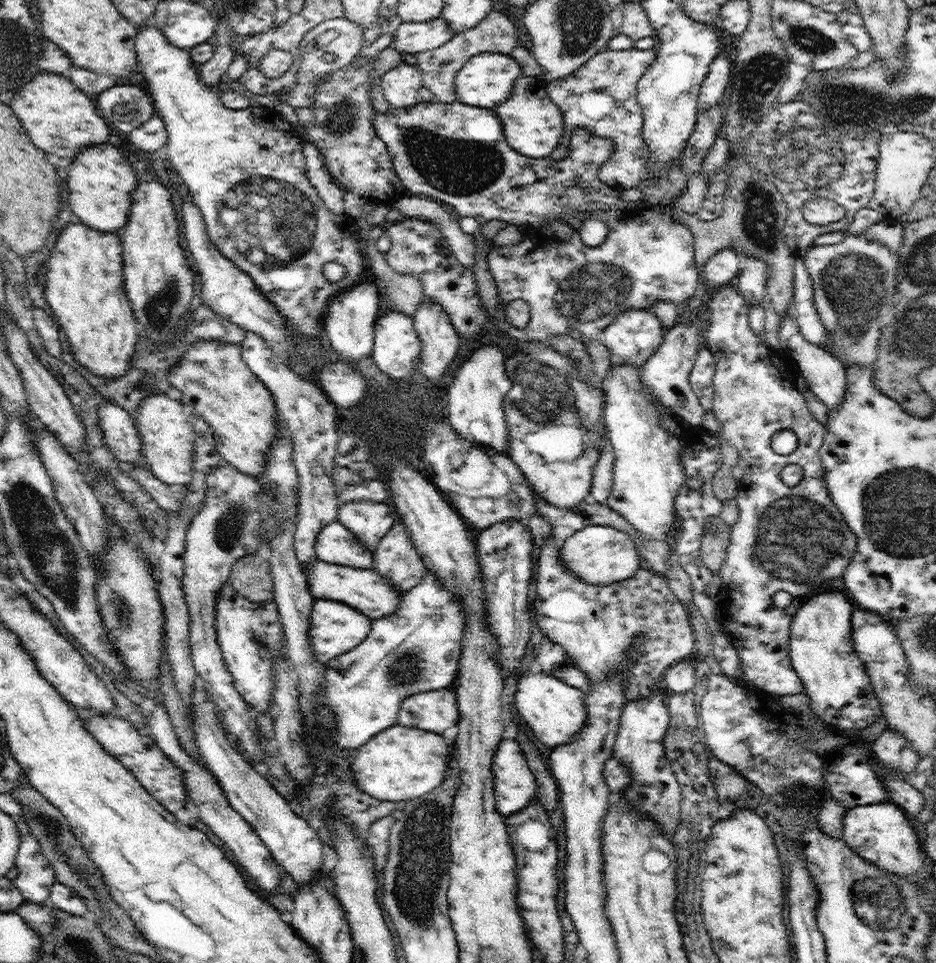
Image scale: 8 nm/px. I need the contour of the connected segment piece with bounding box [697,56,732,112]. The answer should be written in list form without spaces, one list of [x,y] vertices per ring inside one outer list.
[[[716,56],[714,62],[709,66],[708,76],[700,87],[697,101],[699,112],[714,107],[714,104],[720,101],[724,88],[730,82],[730,76],[732,76],[732,64],[730,64],[730,60],[726,56]]]

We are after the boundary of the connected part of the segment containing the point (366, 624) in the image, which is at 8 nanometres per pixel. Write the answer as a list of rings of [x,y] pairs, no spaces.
[[[315,599],[310,614],[310,647],[314,657],[326,664],[330,659],[356,648],[370,634],[371,621],[342,601]]]

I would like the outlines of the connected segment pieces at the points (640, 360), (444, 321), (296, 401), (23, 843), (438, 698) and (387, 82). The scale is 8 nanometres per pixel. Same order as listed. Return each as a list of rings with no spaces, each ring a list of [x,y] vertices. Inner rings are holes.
[[[630,308],[603,331],[602,340],[610,352],[625,364],[642,367],[662,344],[665,327],[651,310]]]
[[[423,296],[421,306],[411,317],[422,343],[421,370],[435,384],[457,357],[461,339],[445,309],[432,297]]]
[[[245,332],[241,346],[241,356],[251,372],[266,385],[272,393],[277,410],[277,420],[285,429],[285,436],[292,443],[292,461],[299,476],[299,509],[296,531],[294,531],[294,550],[300,566],[308,569],[308,564],[316,560],[314,544],[320,530],[330,522],[338,520],[338,497],[330,475],[334,471],[334,459],[338,449],[339,434],[336,431],[336,405],[324,394],[316,383],[306,382],[286,364],[287,358],[276,354],[262,336]]]
[[[15,817],[15,820],[20,845],[15,860],[18,875],[13,882],[26,901],[48,903],[52,885],[57,881],[54,869],[42,854],[36,838],[29,834],[23,817]]]
[[[453,687],[414,694],[402,700],[397,722],[400,726],[414,727],[423,731],[435,732],[441,735],[446,728],[452,728],[458,724],[460,711]]]
[[[405,61],[398,64],[395,68],[388,70],[381,76],[380,87],[382,93],[392,108],[410,107],[418,101],[418,91],[422,88],[423,82],[420,76],[420,70],[416,65],[408,64]]]

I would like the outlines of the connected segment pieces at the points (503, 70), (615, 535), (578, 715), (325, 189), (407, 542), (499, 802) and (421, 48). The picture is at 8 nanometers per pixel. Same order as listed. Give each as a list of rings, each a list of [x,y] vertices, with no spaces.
[[[495,52],[474,55],[456,74],[454,85],[456,85],[458,101],[494,111],[500,104],[505,104],[506,100],[510,99],[512,88],[518,76],[522,74],[522,67],[510,55]]]
[[[592,525],[575,532],[560,544],[560,557],[577,578],[602,586],[633,578],[643,565],[634,539],[628,533],[606,525]]]
[[[525,671],[517,675],[514,710],[523,718],[532,731],[549,748],[558,747],[574,739],[586,721],[586,708],[582,695],[584,691],[574,688],[544,671],[535,673]]]
[[[302,142],[302,152],[306,159],[306,174],[309,182],[331,211],[342,213],[344,202],[342,192],[344,189],[328,172],[320,150],[314,144]]]
[[[396,520],[390,531],[378,541],[372,567],[402,592],[420,584],[428,572],[416,552],[410,531],[400,520]]]
[[[514,738],[502,739],[496,746],[492,760],[494,793],[497,810],[505,818],[527,808],[535,798],[537,783],[526,760]]]
[[[442,15],[423,23],[403,22],[394,34],[394,47],[400,54],[416,54],[440,48],[448,42],[454,31]]]

